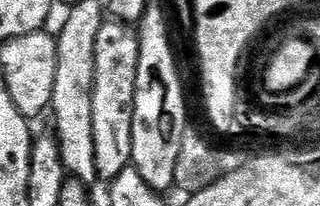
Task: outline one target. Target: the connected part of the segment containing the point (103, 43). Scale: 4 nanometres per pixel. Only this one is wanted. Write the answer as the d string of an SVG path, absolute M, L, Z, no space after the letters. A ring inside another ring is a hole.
M107 19L96 29L96 34L90 37L90 92L86 97L86 108L90 118L92 130L92 156L95 168L105 169L108 175L115 174L121 168L122 146L120 144L120 125L126 119L126 89L124 84L129 84L134 73L134 60L136 57L136 42L132 33L127 29L125 22L120 19Z

